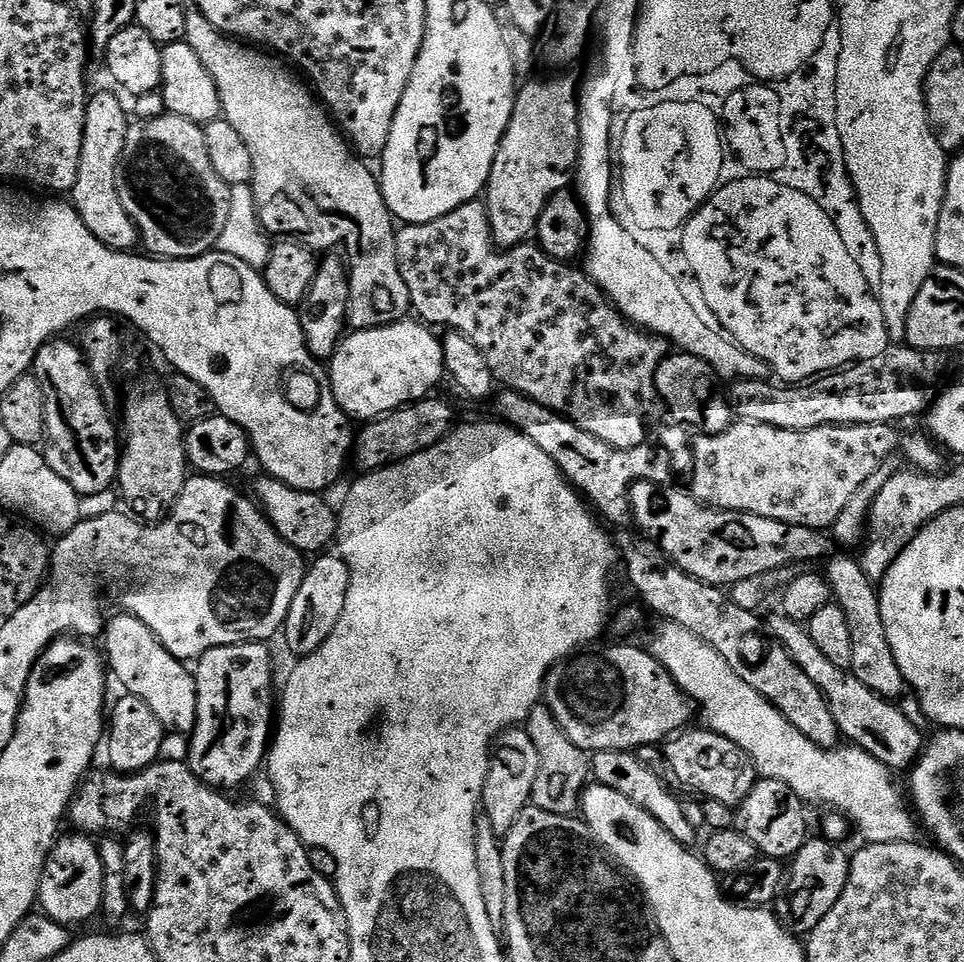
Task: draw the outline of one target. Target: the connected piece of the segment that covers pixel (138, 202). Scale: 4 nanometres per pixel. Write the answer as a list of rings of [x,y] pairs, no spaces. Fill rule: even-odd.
[[[163,114],[164,116],[152,116],[149,120],[140,120],[129,123],[126,134],[126,146],[122,150],[120,169],[118,170],[118,198],[122,198],[122,206],[126,206],[126,214],[135,222],[139,235],[142,237],[142,244],[145,244],[147,251],[156,258],[167,258],[170,260],[189,260],[195,256],[205,256],[207,252],[213,251],[220,243],[220,235],[226,227],[226,218],[230,218],[230,198],[232,189],[222,178],[218,178],[218,170],[214,170],[214,162],[210,162],[210,154],[206,150],[206,138],[204,128],[199,124],[190,122],[181,116]]]

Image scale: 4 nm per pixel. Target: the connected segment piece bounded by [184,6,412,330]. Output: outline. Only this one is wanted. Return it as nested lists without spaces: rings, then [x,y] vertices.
[[[195,6],[189,7],[186,11],[184,40],[194,50],[194,54],[198,54],[198,58],[202,58],[202,66],[206,66],[210,78],[214,78],[214,82],[218,86],[223,119],[228,120],[230,126],[234,126],[234,130],[238,130],[238,134],[242,134],[242,142],[246,142],[246,150],[250,150],[250,158],[254,158],[254,174],[252,175],[251,186],[256,209],[258,210],[258,218],[260,219],[260,224],[264,228],[264,231],[276,238],[295,238],[307,244],[308,247],[313,250],[328,248],[331,244],[336,244],[339,240],[344,240],[345,253],[343,252],[343,255],[346,257],[346,267],[348,269],[348,302],[346,305],[348,318],[346,324],[349,329],[384,328],[388,324],[396,324],[398,321],[405,319],[412,308],[412,299],[410,298],[410,290],[406,290],[406,282],[402,282],[402,274],[398,270],[398,250],[396,249],[397,221],[384,204],[384,196],[380,193],[380,182],[377,173],[373,171],[373,169],[371,172],[371,170],[363,164],[365,161],[354,151],[344,133],[341,132],[339,127],[334,123],[333,117],[330,115],[328,109],[325,108],[323,103],[314,95],[313,89],[309,87],[299,75],[296,75],[297,77],[291,76],[291,74],[279,64],[281,61],[277,59],[275,55],[269,54],[259,47],[249,46],[247,43],[241,42],[231,36],[226,36],[224,33],[218,31],[217,28],[200,13],[200,9]]]

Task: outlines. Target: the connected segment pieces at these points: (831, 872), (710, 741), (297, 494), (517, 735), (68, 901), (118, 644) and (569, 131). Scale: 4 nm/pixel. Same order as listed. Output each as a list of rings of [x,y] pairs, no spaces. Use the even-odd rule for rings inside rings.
[[[810,838],[793,857],[792,874],[786,882],[788,890],[788,910],[790,920],[799,926],[802,932],[809,932],[816,928],[833,909],[833,906],[841,897],[849,878],[850,858],[847,851],[844,852],[839,843],[827,838]]]
[[[704,726],[696,727],[689,727],[663,745],[666,762],[674,766],[674,774],[678,774],[681,785],[689,784],[694,791],[701,792],[696,793],[701,797],[717,800],[735,810],[757,782],[756,764],[739,746],[730,742],[730,738],[720,736]]]
[[[267,474],[261,475],[256,484],[255,499],[263,513],[271,522],[277,534],[290,546],[294,546],[302,554],[320,554],[324,548],[336,539],[336,521],[338,519],[334,508],[324,501],[323,495],[314,492],[303,492],[294,486],[286,486],[286,482],[276,480]]]
[[[523,727],[510,728],[496,737],[482,801],[483,815],[490,818],[490,826],[494,826],[494,834],[498,834],[501,838],[510,834],[514,822],[518,822],[518,818],[532,804],[532,791],[539,769],[540,752]]]
[[[88,834],[72,835],[76,836],[61,835],[52,847],[42,874],[38,897],[43,915],[59,924],[67,921],[69,925],[84,924],[92,915],[97,915],[104,893],[104,867],[100,857],[100,844],[92,841],[95,839]]]
[[[131,614],[119,615],[113,620],[111,617],[106,624],[106,637],[108,636],[106,664],[114,680],[114,675],[116,675],[117,682],[124,687],[123,691],[127,695],[142,698],[142,702],[146,702],[146,706],[150,706],[150,710],[154,710],[156,717],[164,723],[165,729],[172,731],[173,728],[176,732],[191,733],[196,726],[198,694],[196,693],[196,678],[190,671],[189,665],[183,660],[174,658],[174,654],[170,654],[170,650],[166,650],[166,646],[162,646],[162,642],[152,633],[150,626],[146,626],[146,622],[142,622]]]
[[[552,74],[549,80],[531,80],[527,81],[529,84],[525,88],[523,85],[517,91],[516,105],[506,126],[506,134],[496,151],[486,185],[486,207],[492,240],[501,250],[525,243],[535,233],[536,223],[540,221],[548,199],[573,183],[580,159],[580,98],[577,81],[572,81],[568,74]]]

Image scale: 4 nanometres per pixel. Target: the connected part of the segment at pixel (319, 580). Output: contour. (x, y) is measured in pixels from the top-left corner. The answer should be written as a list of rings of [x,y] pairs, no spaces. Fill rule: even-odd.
[[[320,554],[316,560],[307,565],[304,581],[290,606],[290,614],[285,620],[282,636],[288,639],[288,648],[293,652],[293,657],[303,658],[310,655],[338,626],[338,618],[342,618],[342,610],[346,606],[346,594],[352,585],[352,572],[341,560],[339,555]]]

